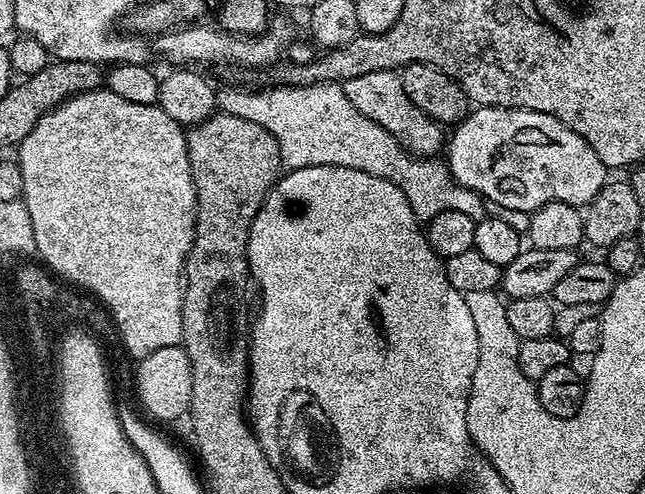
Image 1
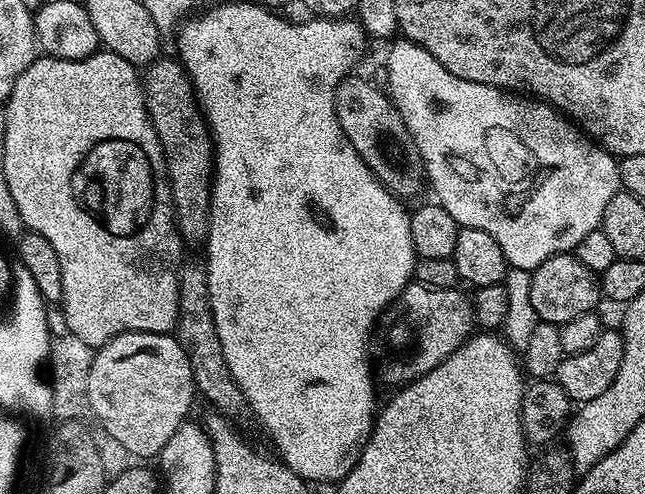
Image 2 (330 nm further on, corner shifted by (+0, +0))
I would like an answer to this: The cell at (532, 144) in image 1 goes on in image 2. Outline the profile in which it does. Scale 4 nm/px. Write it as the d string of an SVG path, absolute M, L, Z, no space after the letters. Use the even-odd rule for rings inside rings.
M400 38L392 46L393 48L388 52L386 91L391 96L393 104L396 105L402 122L406 122L406 130L410 130L410 134L414 138L414 146L418 146L418 154L424 163L424 175L430 188L432 184L432 192L436 195L433 196L435 203L440 204L446 210L446 214L450 214L450 218L454 218L456 224L459 224L461 228L486 230L486 234L490 234L490 238L494 238L494 242L498 242L498 246L502 246L502 254L508 260L509 265L527 272L542 266L542 262L546 262L546 258L571 253L582 242L582 238L586 237L586 234L600 228L602 218L606 214L606 205L610 203L610 198L614 198L614 194L621 191L622 188L617 157L585 135L567 116L539 98L513 94L503 88L486 86L482 82L466 82L462 78L450 74L450 70L446 70L446 66L442 66L442 62L438 62L438 58L434 58L434 54L430 54L422 46L415 44L413 40Z

